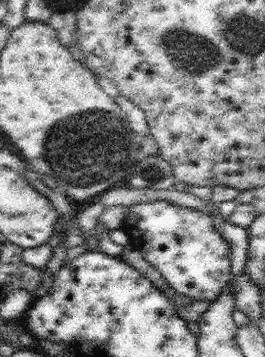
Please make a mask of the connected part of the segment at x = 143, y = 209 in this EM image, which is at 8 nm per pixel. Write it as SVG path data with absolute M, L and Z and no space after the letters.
M154 201L153 203L138 203L127 207L124 227L131 237L131 244L139 250L147 261L162 274L169 286L180 294L197 301L218 301L224 290L231 286L233 275L232 247L224 233L220 231L213 215L208 215L200 209L182 207L172 201Z

